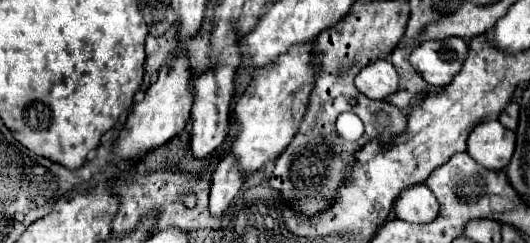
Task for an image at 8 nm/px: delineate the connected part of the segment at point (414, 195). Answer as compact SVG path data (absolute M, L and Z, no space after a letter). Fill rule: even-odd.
M416 184L410 190L404 190L400 194L400 200L396 202L396 216L408 222L430 222L438 214L438 200L430 192L428 186Z

